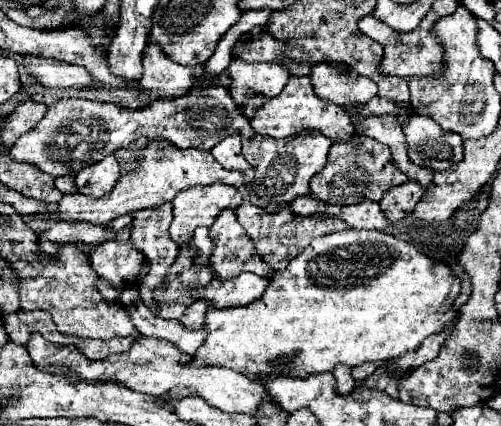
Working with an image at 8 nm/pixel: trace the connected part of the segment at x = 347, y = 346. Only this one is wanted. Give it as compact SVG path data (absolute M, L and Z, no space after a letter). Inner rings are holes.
M334 231L316 237L284 271L276 271L262 299L246 307L210 309L204 317L208 335L190 365L232 367L256 379L264 379L266 375L306 379L316 373L332 371L338 363L356 367L366 361L380 363L396 359L398 355L418 349L428 335L442 331L456 317L458 311L452 303L458 293L460 281L454 277L452 267L430 259L414 245L380 231Z

